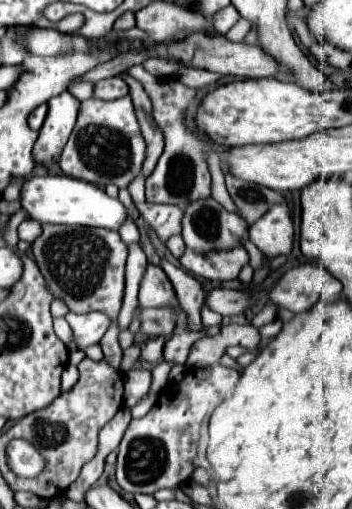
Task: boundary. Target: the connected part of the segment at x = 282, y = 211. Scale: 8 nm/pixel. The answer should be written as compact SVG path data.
M276 203L270 207L270 211L258 219L248 229L250 241L256 243L256 247L264 255L288 255L292 251L292 239L294 239L294 227L290 219L290 211L286 203Z

